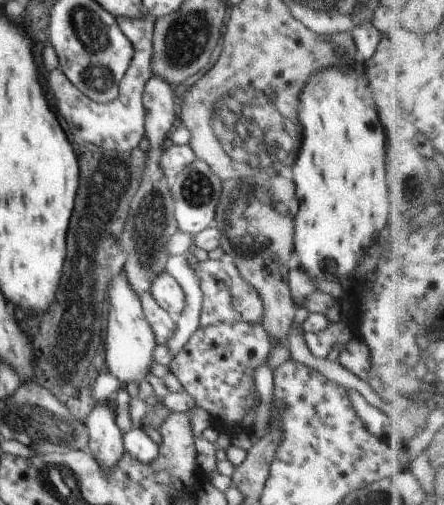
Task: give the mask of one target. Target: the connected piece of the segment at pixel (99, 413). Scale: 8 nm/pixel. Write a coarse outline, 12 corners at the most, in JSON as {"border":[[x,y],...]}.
{"border":[[95,406],[87,450],[112,472],[127,449],[114,408]]}

